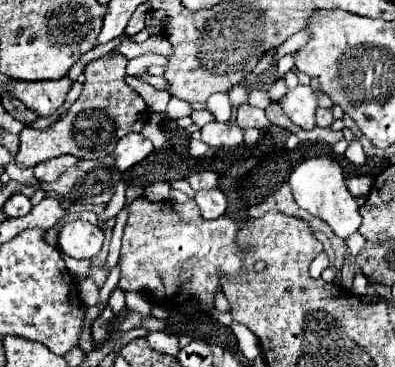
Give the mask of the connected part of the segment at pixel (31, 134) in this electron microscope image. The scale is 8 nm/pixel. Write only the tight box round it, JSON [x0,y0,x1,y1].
[16,55,148,167]

